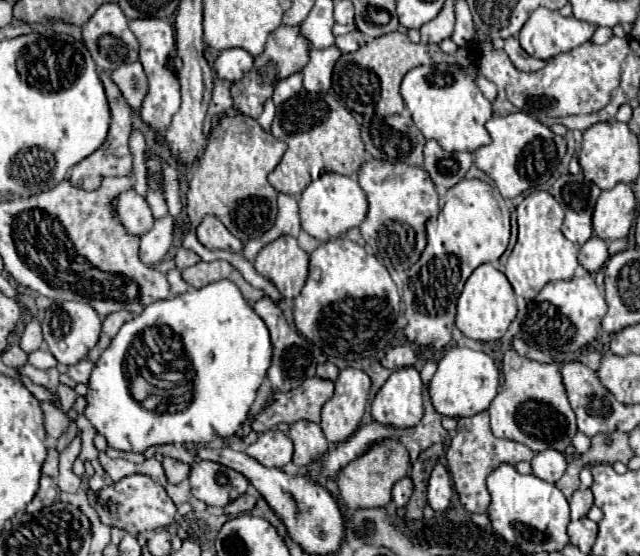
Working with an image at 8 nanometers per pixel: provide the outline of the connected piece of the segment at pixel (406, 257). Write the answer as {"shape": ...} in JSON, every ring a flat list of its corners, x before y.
{"shape":[[369,160,359,170,359,186,367,194,369,212,359,230,377,258,387,256,395,270,409,270,423,254,427,244,425,224,439,214,439,196,435,184,423,168]]}

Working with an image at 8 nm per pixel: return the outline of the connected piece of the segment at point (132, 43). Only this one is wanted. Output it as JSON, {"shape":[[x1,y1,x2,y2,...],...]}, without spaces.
{"shape":[[101,4,97,8,97,12,83,26,83,40,91,52,97,68,105,70,105,72,113,72,115,68,119,68,123,64,131,64,139,56,137,38,129,30,129,22,117,4]]}

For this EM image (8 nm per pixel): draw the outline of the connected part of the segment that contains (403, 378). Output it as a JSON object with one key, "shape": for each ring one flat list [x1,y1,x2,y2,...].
{"shape":[[413,366,395,370,371,402,371,416,381,424,411,428,423,418,423,382]]}

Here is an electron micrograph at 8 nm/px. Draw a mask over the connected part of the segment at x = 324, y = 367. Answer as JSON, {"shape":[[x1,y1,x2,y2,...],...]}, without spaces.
{"shape":[[325,362,325,364,319,364,317,366,317,376,319,378,325,378,325,380,335,380,339,374,339,368,331,362]]}

